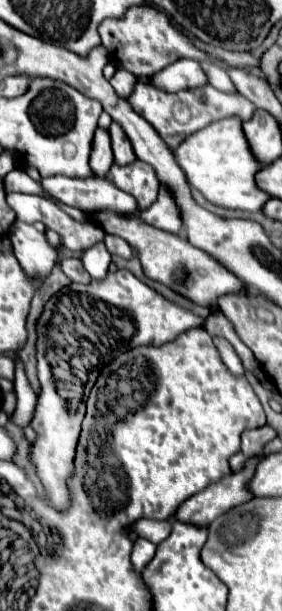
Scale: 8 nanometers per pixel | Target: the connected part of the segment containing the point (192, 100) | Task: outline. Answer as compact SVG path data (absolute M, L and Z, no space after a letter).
M139 81L135 85L135 91L133 95L129 97L129 103L131 107L141 115L145 117L153 127L155 131L161 135L161 139L171 147L175 149L175 135L193 135L195 131L207 127L209 123L213 121L219 121L219 119L225 119L225 117L241 117L243 121L251 119L255 107L253 103L249 103L249 99L245 99L241 93L237 95L225 95L223 91L217 91L215 87L211 85L203 85L203 87L195 87L191 91L179 91L179 93L167 93L167 91L161 91L149 83L143 83Z

